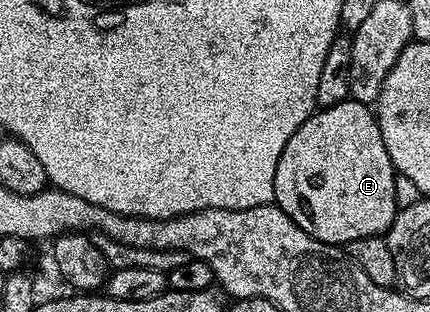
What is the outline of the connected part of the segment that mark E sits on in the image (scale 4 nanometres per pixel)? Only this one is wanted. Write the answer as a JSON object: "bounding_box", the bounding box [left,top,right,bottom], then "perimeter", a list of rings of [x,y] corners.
{"bounding_box":[274,100,397,247],"perimeter":[[[348,100],[341,104],[316,109],[285,144],[281,160],[277,160],[274,205],[280,206],[309,236],[342,247],[358,238],[374,234],[386,235],[397,213],[395,179],[397,171],[389,160],[385,140],[381,136],[378,117],[366,102]]]}

